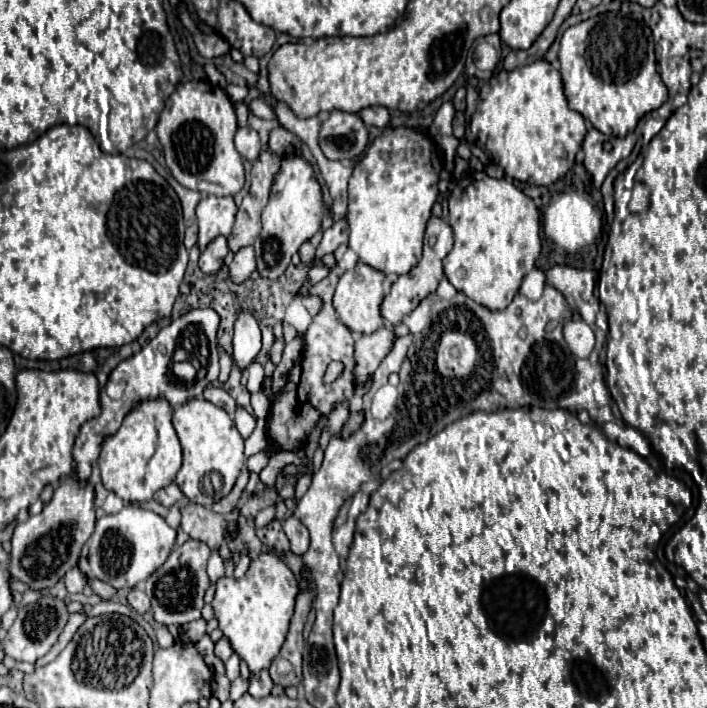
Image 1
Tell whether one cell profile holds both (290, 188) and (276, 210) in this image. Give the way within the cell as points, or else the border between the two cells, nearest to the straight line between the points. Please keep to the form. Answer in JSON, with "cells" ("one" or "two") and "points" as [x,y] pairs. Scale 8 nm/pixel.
{"cells":"one","points":[[287,199]]}

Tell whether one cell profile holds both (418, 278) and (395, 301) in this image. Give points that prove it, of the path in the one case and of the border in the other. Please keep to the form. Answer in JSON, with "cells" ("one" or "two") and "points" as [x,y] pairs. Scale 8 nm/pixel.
{"cells":"one","points":[[394,297]]}

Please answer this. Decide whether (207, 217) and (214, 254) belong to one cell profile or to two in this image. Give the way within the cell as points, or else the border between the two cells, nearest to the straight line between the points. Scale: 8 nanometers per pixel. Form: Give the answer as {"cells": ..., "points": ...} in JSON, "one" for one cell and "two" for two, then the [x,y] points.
{"cells":"two","points":[[201,251],[204,251],[208,247],[208,244],[211,244],[215,239],[217,239],[218,236],[227,237]]}

